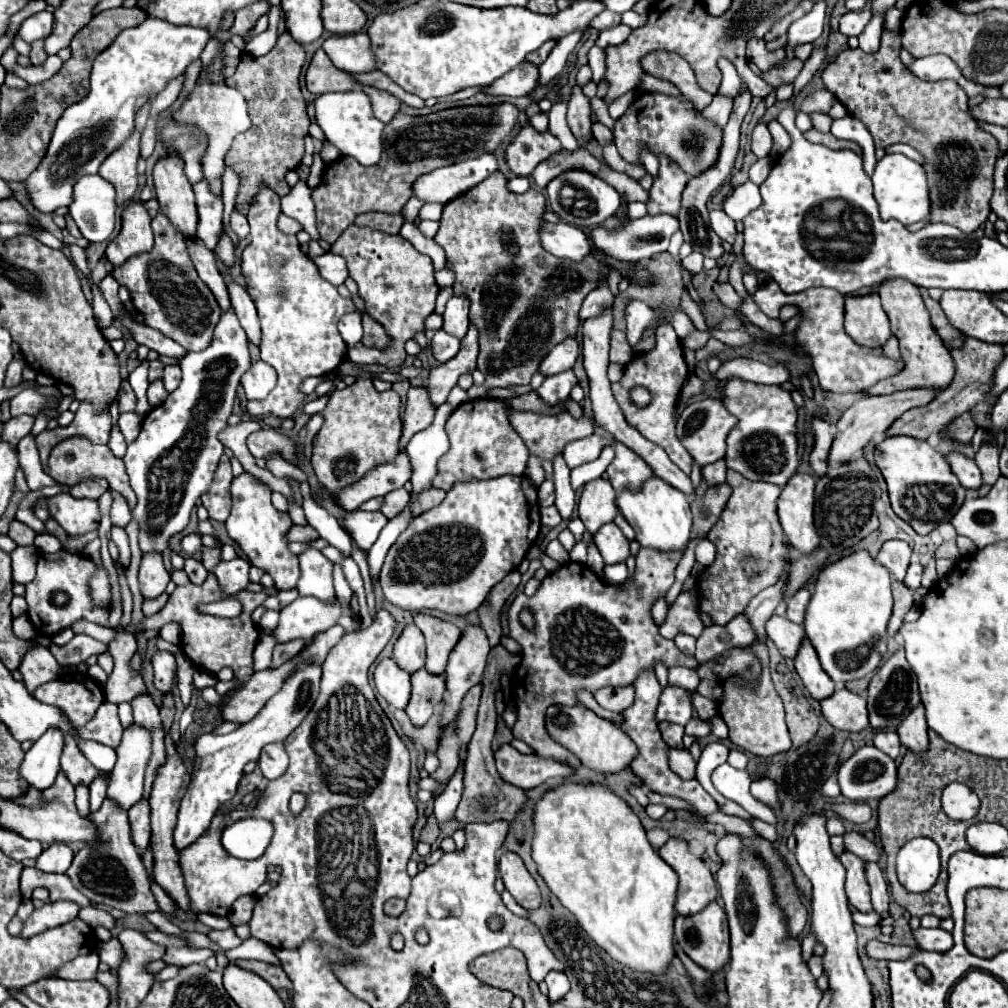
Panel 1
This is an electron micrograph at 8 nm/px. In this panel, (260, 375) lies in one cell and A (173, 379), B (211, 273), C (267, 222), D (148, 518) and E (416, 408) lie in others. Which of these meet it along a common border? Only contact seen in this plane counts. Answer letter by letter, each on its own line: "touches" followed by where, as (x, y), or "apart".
A: apart
B: apart
C: touches (273, 386)
D: touches (245, 372)
E: apart

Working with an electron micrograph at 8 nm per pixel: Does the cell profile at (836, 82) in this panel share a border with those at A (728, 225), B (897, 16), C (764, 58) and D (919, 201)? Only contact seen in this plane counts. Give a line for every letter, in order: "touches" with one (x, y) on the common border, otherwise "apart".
A: apart
B: touches (891, 31)
C: apart
D: touches (928, 192)

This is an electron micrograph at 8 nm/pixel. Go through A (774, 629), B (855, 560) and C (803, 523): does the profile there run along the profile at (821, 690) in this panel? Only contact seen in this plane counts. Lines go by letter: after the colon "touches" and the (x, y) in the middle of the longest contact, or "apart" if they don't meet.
A: touches (798, 648)
B: touches (820, 662)
C: apart

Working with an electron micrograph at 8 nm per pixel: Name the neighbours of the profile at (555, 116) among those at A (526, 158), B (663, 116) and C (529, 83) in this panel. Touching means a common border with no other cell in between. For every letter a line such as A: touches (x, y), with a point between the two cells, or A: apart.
A: touches (556, 136)
B: apart
C: apart

